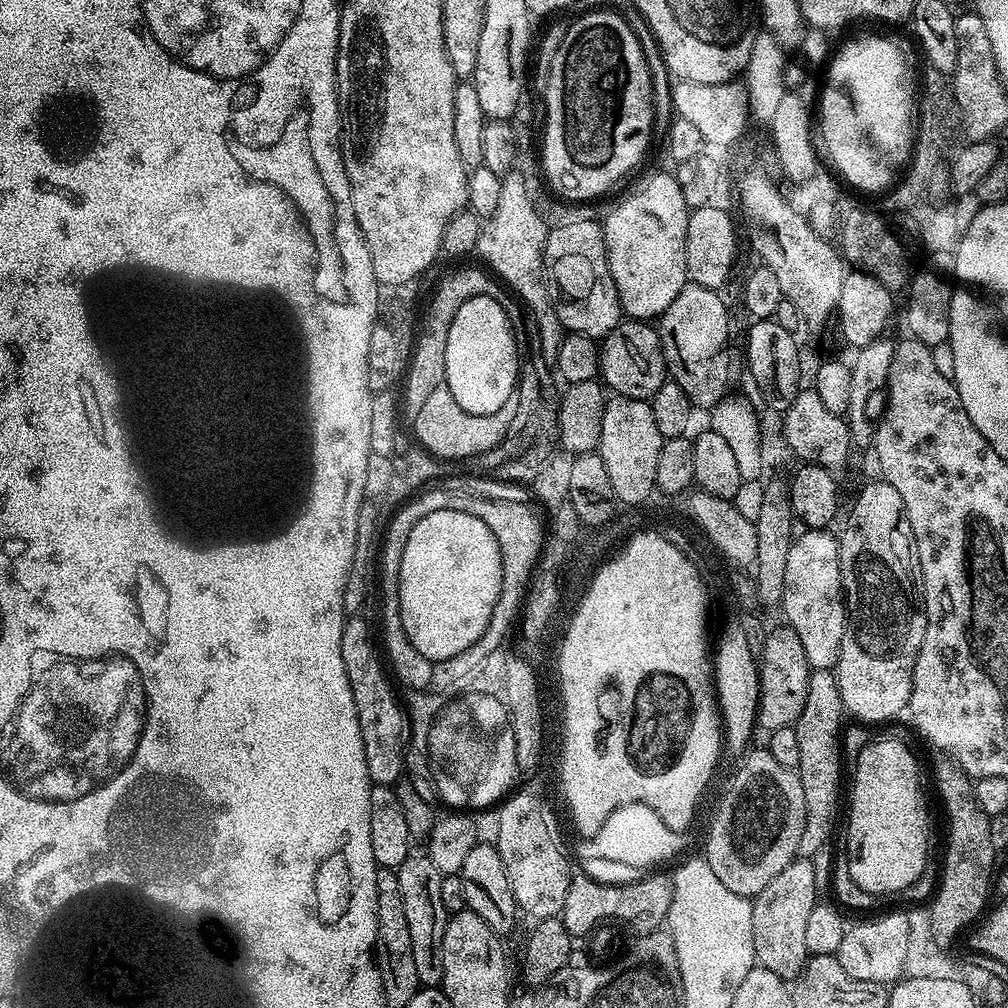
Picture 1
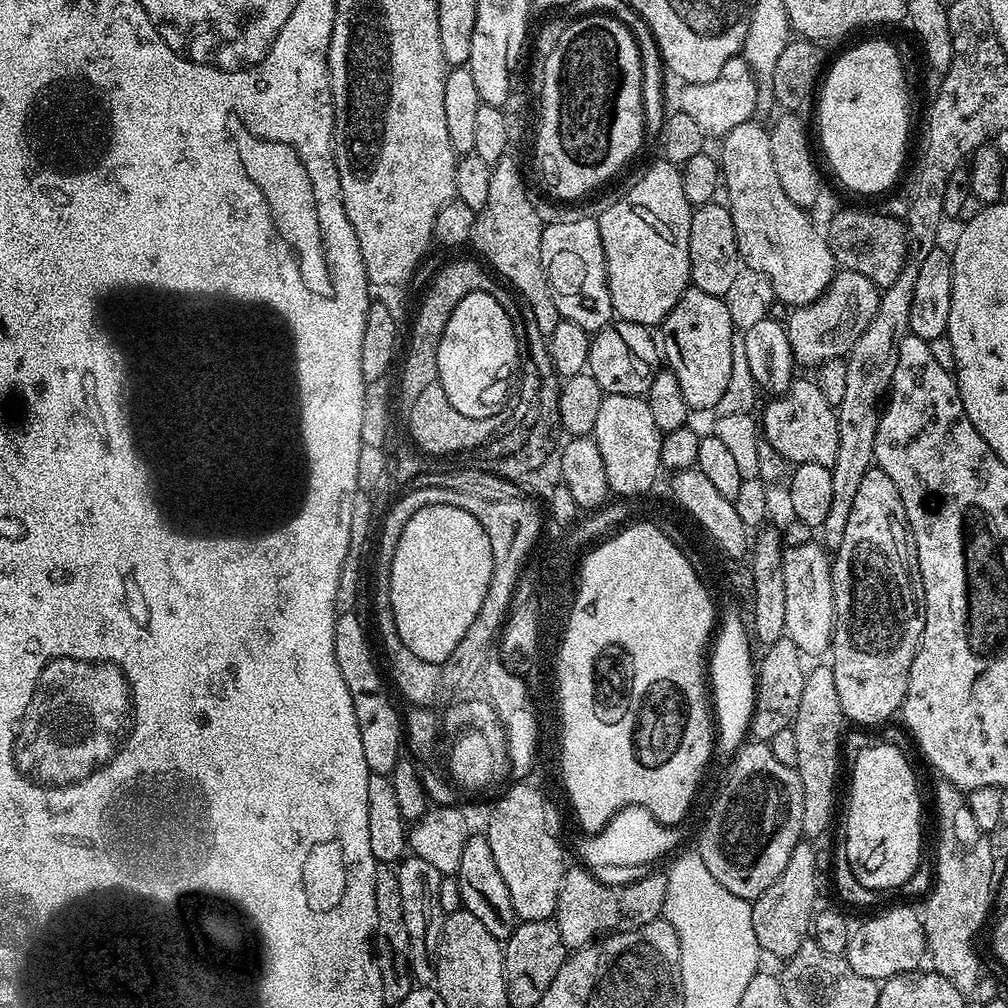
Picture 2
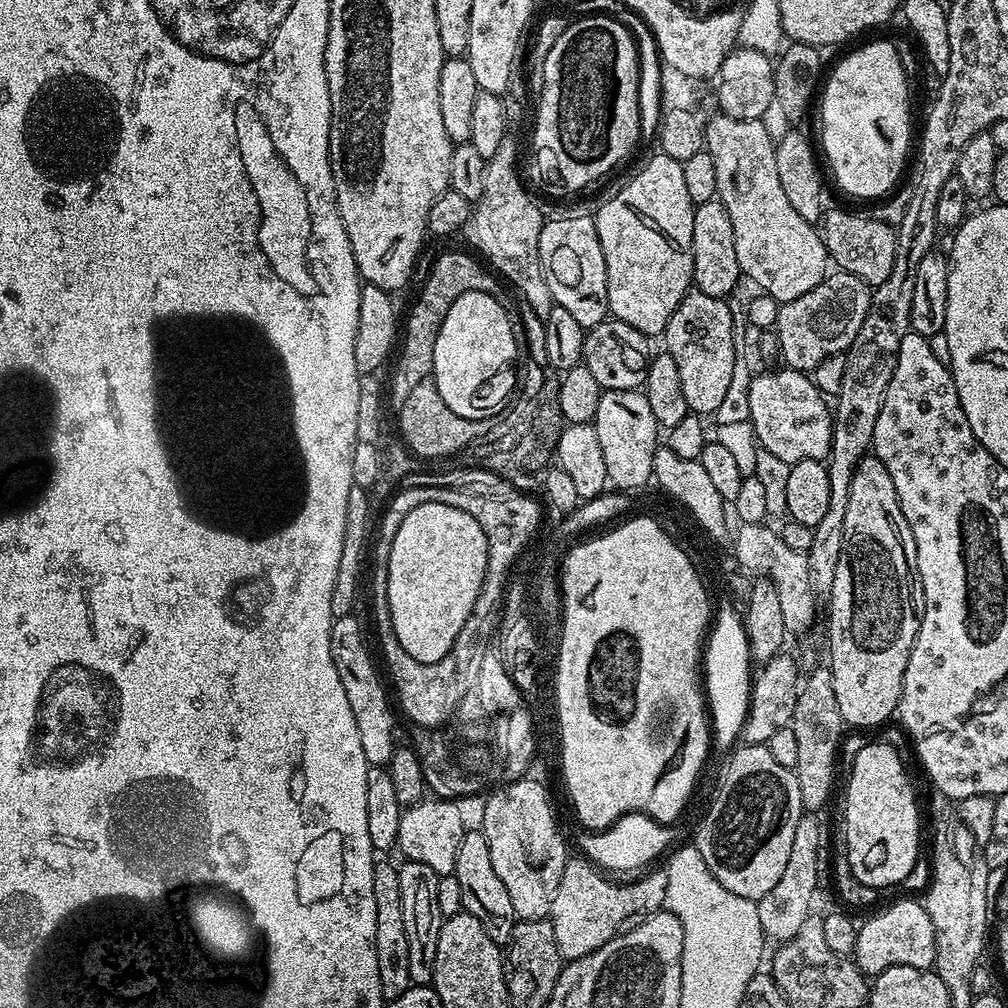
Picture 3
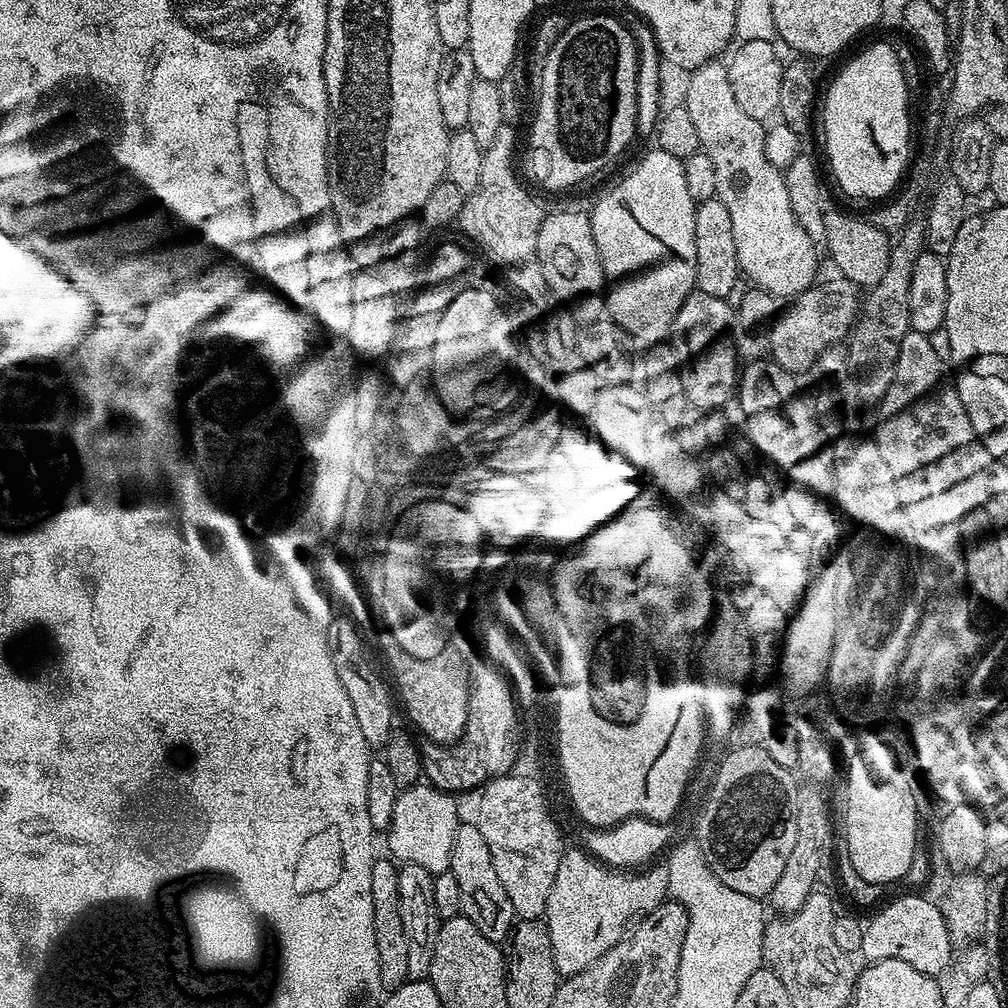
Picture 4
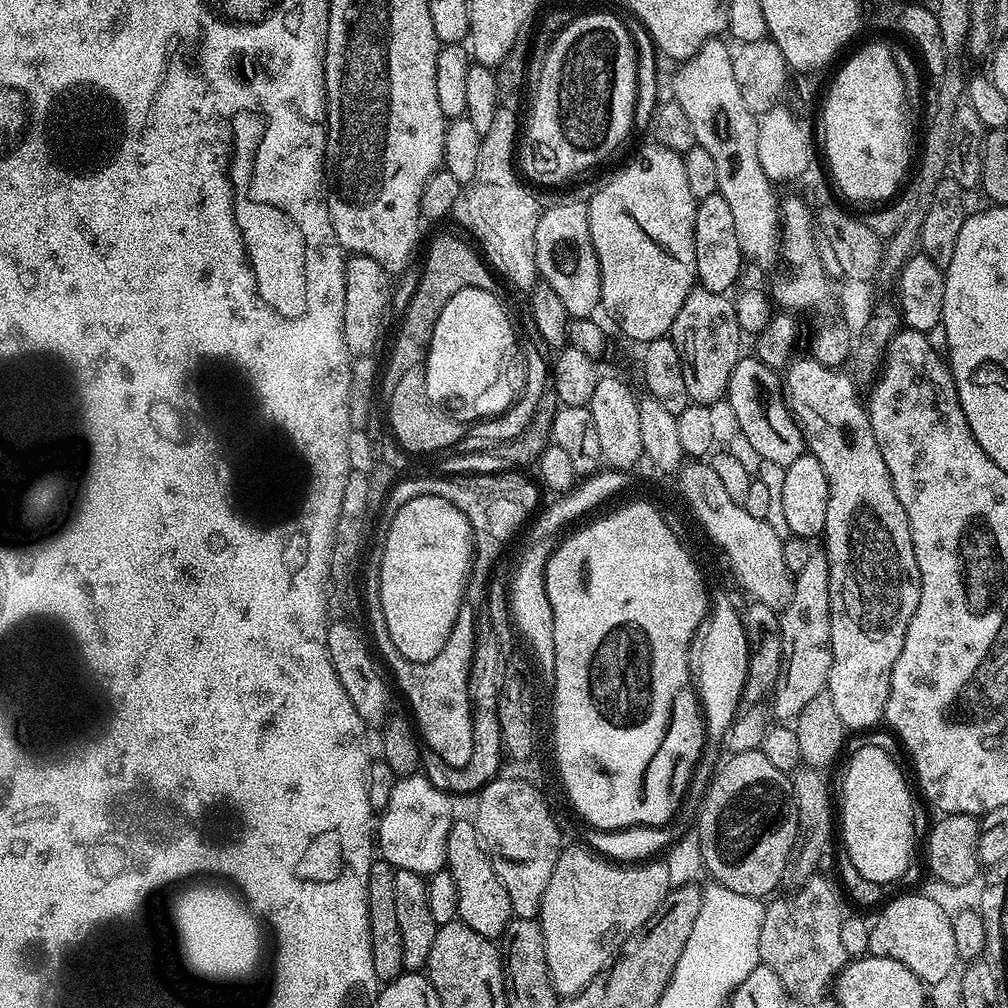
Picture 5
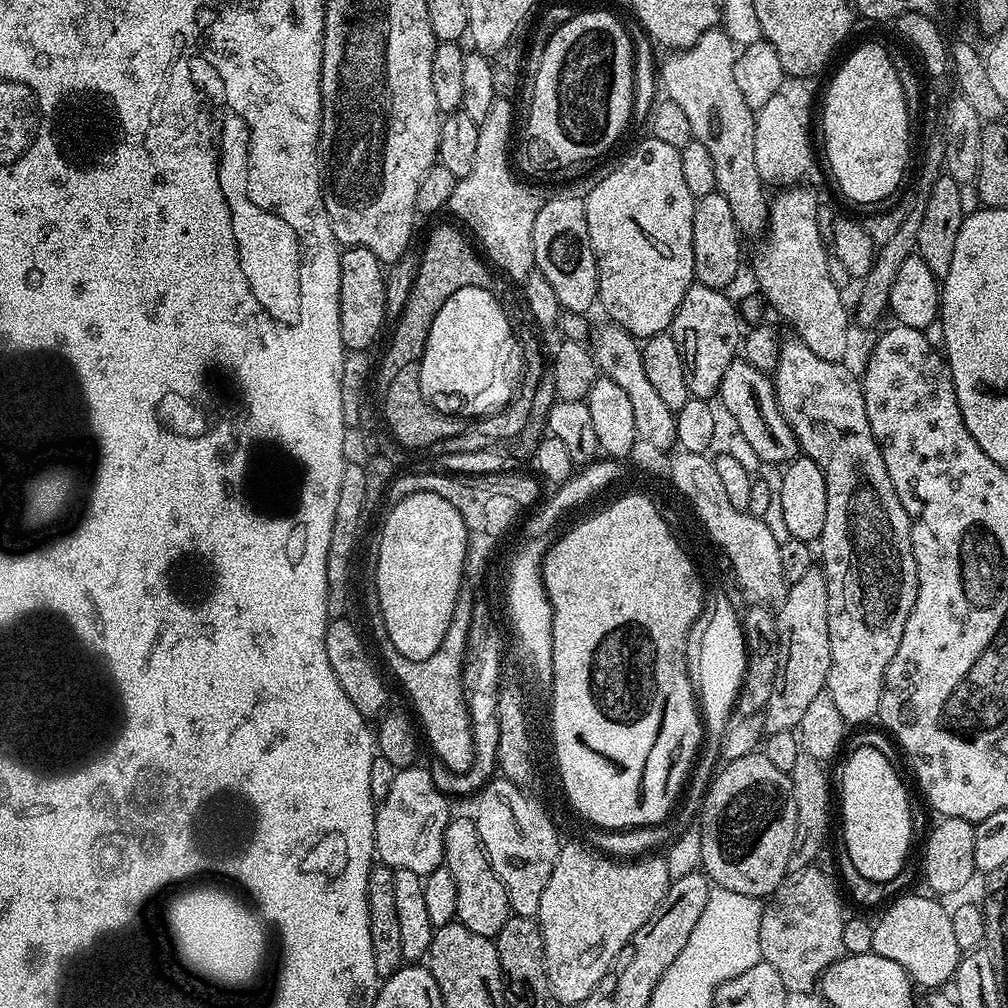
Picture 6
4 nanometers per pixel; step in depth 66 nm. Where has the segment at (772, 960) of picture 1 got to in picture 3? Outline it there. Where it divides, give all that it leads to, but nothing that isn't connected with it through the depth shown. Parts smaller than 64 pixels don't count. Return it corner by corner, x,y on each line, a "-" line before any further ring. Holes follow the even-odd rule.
801,815
798,830
794,830
794,842
790,845
790,859
782,878
762,899
756,901
758,922
762,922
762,930
769,941
783,942
792,940
798,930
807,924
810,919
808,911
812,908
812,895
818,892
818,842
822,839
820,824
815,820
815,815

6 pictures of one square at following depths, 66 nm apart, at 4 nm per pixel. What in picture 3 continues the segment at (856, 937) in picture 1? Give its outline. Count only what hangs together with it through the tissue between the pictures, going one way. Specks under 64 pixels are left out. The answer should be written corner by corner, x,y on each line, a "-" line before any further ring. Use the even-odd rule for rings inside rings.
918,899
900,900
889,908
881,910
877,916
869,918
857,927
858,942
854,959
856,967
865,974
875,974
890,966
914,966
931,969
935,962
936,934
934,922
925,905

